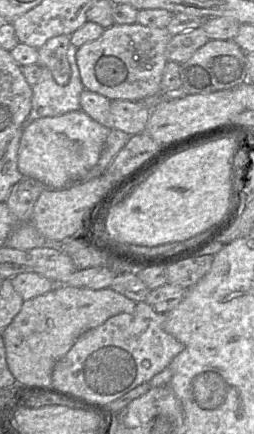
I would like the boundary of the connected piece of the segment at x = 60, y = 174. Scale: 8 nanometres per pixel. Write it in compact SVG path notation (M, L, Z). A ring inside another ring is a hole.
M71 111L33 121L23 131L18 150L18 169L25 178L41 182L47 189L63 189L83 180L99 160L109 129L84 111Z

